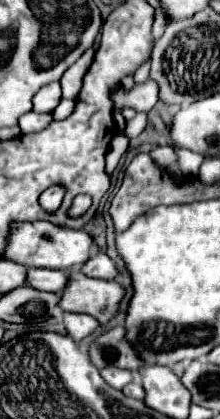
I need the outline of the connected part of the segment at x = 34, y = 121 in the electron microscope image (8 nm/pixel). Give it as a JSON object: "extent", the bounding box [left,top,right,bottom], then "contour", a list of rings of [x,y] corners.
{"extent":[18,110,53,134],"contour":[[[33,110],[20,117],[18,125],[22,134],[36,133],[45,129],[53,121],[52,114],[38,114]]]}

